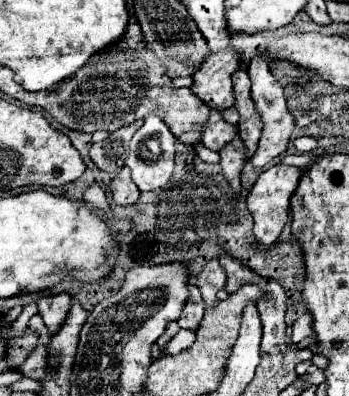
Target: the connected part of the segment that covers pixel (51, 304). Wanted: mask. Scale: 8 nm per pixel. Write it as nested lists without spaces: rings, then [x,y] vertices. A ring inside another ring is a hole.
[[[55,293],[55,295],[41,295],[39,299],[39,315],[43,317],[49,333],[55,333],[69,311],[69,293]]]

